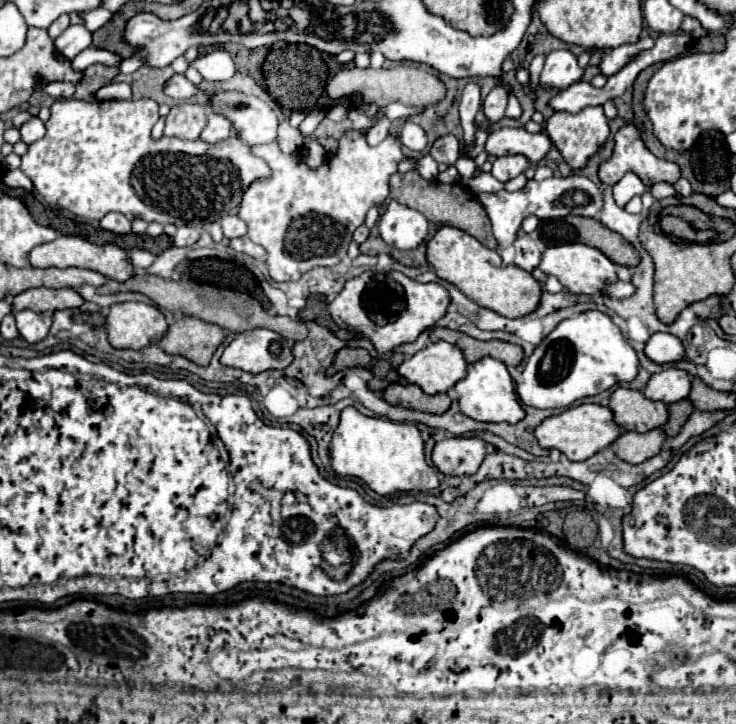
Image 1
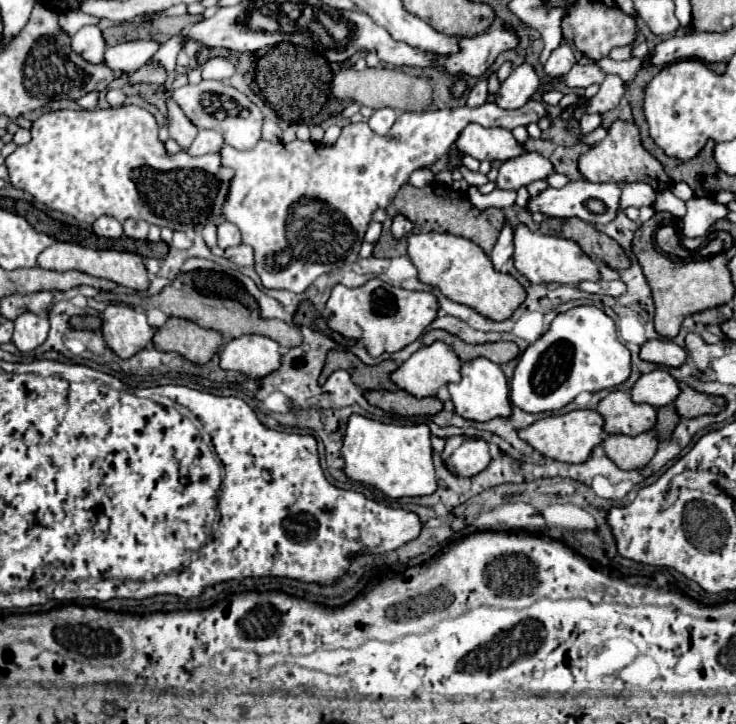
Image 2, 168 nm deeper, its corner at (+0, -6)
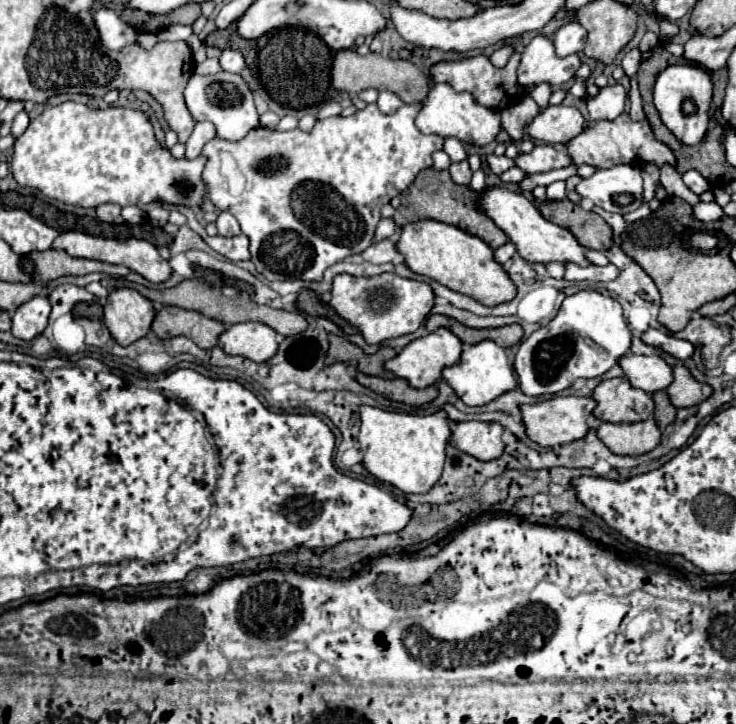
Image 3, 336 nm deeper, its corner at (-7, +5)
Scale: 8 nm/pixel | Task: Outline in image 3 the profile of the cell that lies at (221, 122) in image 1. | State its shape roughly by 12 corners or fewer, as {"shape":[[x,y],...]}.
{"shape":[[198,122],[186,142],[186,158],[196,158],[216,138],[210,122]]}

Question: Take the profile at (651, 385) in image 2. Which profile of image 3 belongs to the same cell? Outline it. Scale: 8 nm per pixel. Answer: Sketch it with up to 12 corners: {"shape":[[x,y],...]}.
{"shape":[[628,354],[620,366],[634,388],[648,394],[674,382],[660,356]]}

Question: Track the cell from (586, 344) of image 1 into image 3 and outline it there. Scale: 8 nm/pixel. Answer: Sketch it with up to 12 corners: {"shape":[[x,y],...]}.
{"shape":[[568,296],[520,344],[526,396],[596,378],[630,352],[622,306]]}

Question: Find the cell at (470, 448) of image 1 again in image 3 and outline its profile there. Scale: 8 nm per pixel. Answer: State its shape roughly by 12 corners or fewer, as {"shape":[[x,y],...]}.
{"shape":[[460,422],[456,448],[488,462],[502,454],[498,422]]}

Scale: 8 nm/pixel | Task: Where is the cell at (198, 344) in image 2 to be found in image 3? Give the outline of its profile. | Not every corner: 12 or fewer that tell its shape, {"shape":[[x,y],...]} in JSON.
{"shape":[[164,306],[152,324],[158,338],[186,336],[214,348],[226,326],[178,306]]}

